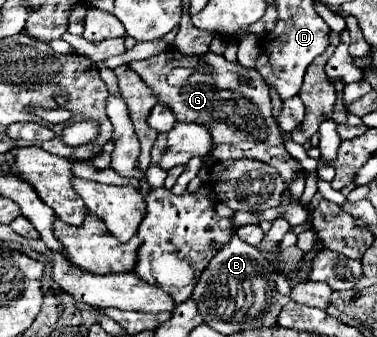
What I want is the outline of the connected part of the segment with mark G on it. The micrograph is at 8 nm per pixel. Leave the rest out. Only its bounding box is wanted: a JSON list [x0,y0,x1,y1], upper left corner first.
[129,47,301,183]

